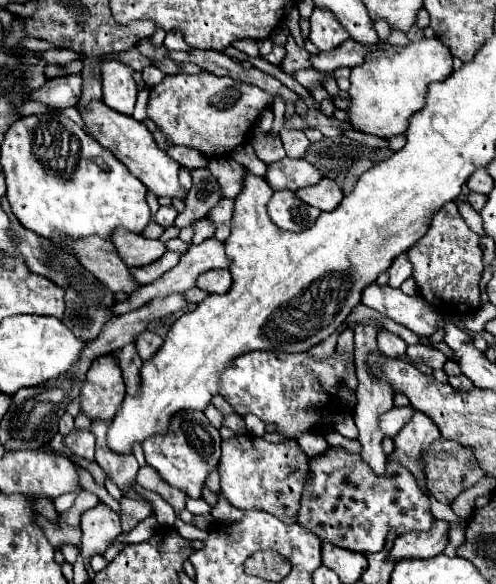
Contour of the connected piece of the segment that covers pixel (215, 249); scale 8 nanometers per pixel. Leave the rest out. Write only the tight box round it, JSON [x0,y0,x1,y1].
[112,238,230,314]

